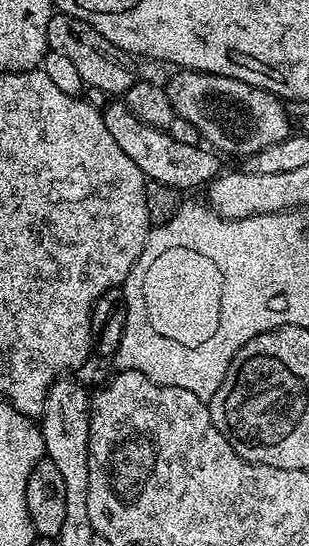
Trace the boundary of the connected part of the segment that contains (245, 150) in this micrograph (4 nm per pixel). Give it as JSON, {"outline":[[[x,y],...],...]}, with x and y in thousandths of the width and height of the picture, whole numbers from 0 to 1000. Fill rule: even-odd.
{"outline":[[[631,126],[553,134],[563,136],[531,161],[566,216],[579,223],[605,222],[683,275],[793,291],[942,247],[945,223],[929,194],[864,163],[835,163],[748,141],[706,141],[696,134],[641,134]]]}

